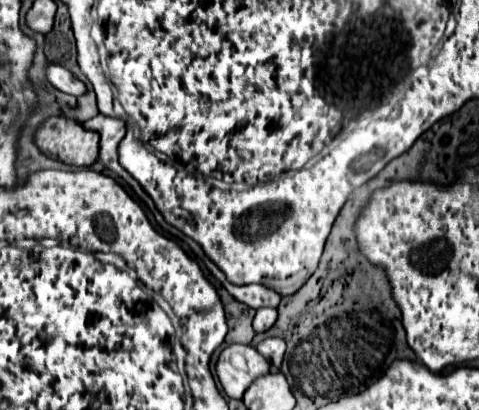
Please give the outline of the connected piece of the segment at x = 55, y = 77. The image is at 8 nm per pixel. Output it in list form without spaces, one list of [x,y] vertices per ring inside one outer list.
[[[50,63],[50,65],[46,67],[46,79],[48,79],[56,89],[60,89],[60,91],[64,91],[64,93],[68,93],[68,95],[82,95],[82,93],[86,91],[86,87],[84,87],[82,81],[78,81],[68,69],[64,69],[64,67],[60,67],[60,65],[54,65],[54,63]]]

